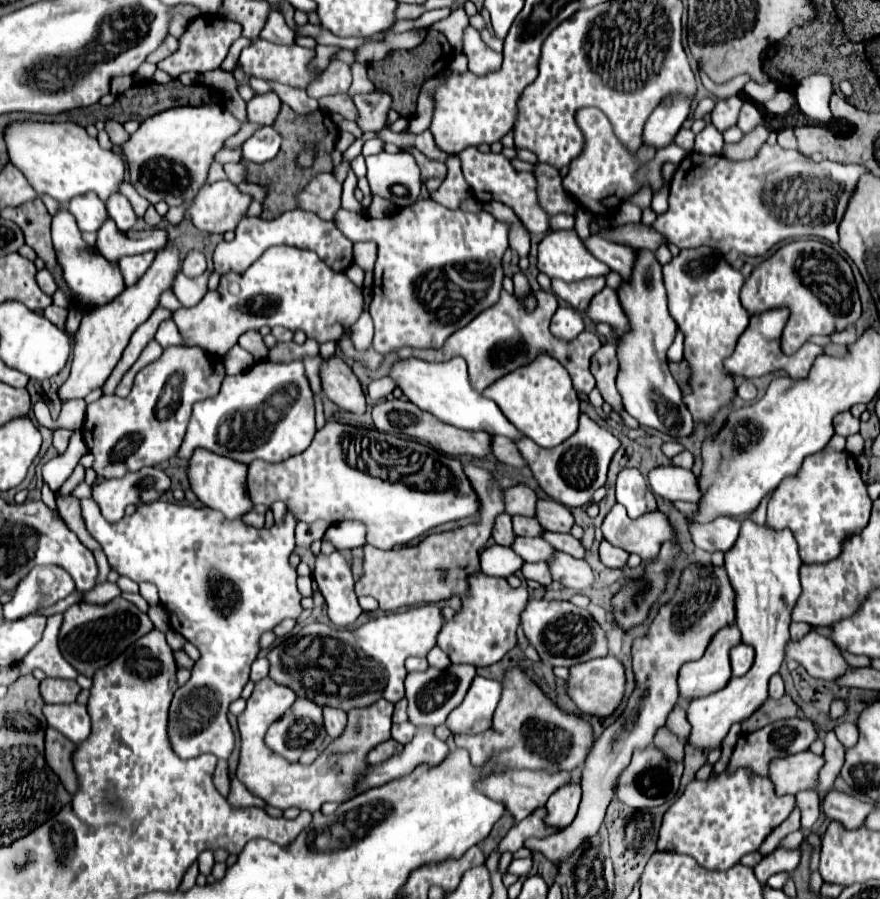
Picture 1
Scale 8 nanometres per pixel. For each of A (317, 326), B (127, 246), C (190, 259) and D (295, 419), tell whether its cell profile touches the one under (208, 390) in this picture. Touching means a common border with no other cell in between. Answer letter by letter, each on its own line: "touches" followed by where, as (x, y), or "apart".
A: touches (204, 349)
B: apart
C: apart
D: touches (191, 413)

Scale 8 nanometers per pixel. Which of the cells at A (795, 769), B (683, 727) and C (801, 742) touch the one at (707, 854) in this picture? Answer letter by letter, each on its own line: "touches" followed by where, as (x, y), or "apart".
A: touches (774, 789)
B: apart
C: touches (748, 768)

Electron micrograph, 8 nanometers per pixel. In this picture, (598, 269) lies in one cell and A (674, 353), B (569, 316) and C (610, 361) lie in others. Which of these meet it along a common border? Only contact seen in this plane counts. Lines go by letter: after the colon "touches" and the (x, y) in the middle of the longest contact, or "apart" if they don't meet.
A: apart
B: apart
C: apart

